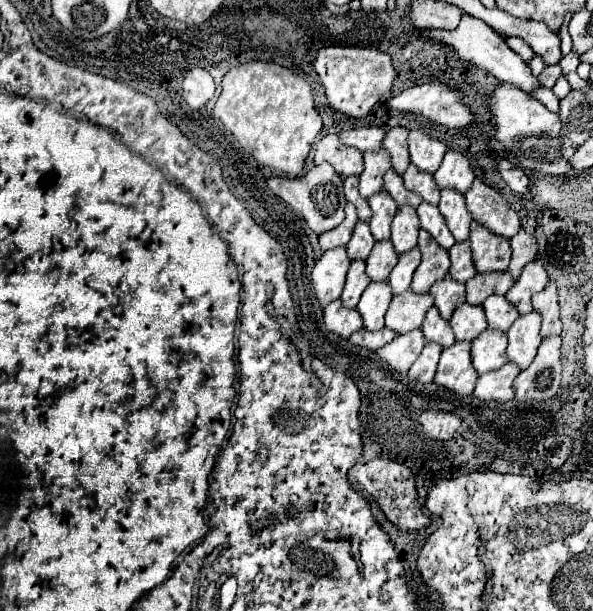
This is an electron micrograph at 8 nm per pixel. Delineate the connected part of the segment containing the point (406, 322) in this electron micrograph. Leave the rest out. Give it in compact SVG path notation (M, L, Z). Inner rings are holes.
M407 290L405 294L393 296L391 306L385 314L385 326L395 334L407 334L423 326L425 314L433 306L431 294L413 294Z

